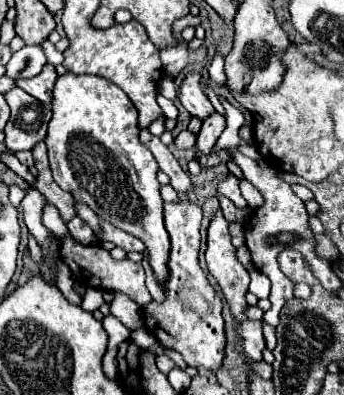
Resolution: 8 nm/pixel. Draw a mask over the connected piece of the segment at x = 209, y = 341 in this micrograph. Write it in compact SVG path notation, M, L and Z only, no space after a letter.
M188 199L180 203L164 203L164 225L170 235L168 279L164 281L164 301L148 303L144 313L144 325L156 335L156 339L170 349L176 349L184 361L200 373L216 373L224 361L226 333L222 319L222 299L208 283L198 263L200 251L200 221L202 209Z

